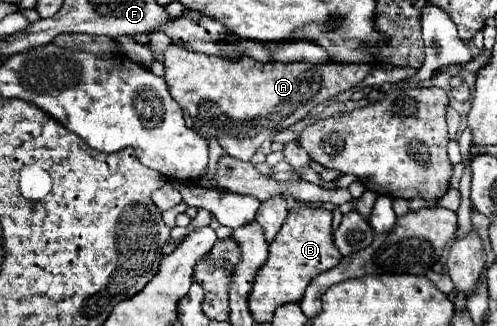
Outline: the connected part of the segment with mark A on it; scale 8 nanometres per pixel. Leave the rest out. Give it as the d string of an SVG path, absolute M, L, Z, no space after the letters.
M170 45L164 51L164 79L168 89L172 89L172 99L182 107L186 125L206 139L216 139L222 149L236 159L250 161L256 149L264 139L272 137L278 131L290 129L294 123L304 119L312 107L324 103L332 95L338 95L358 81L362 81L372 71L370 65L310 65L310 63L260 63L252 57L242 57L240 61L228 61L216 55L204 55L186 51L184 47Z

